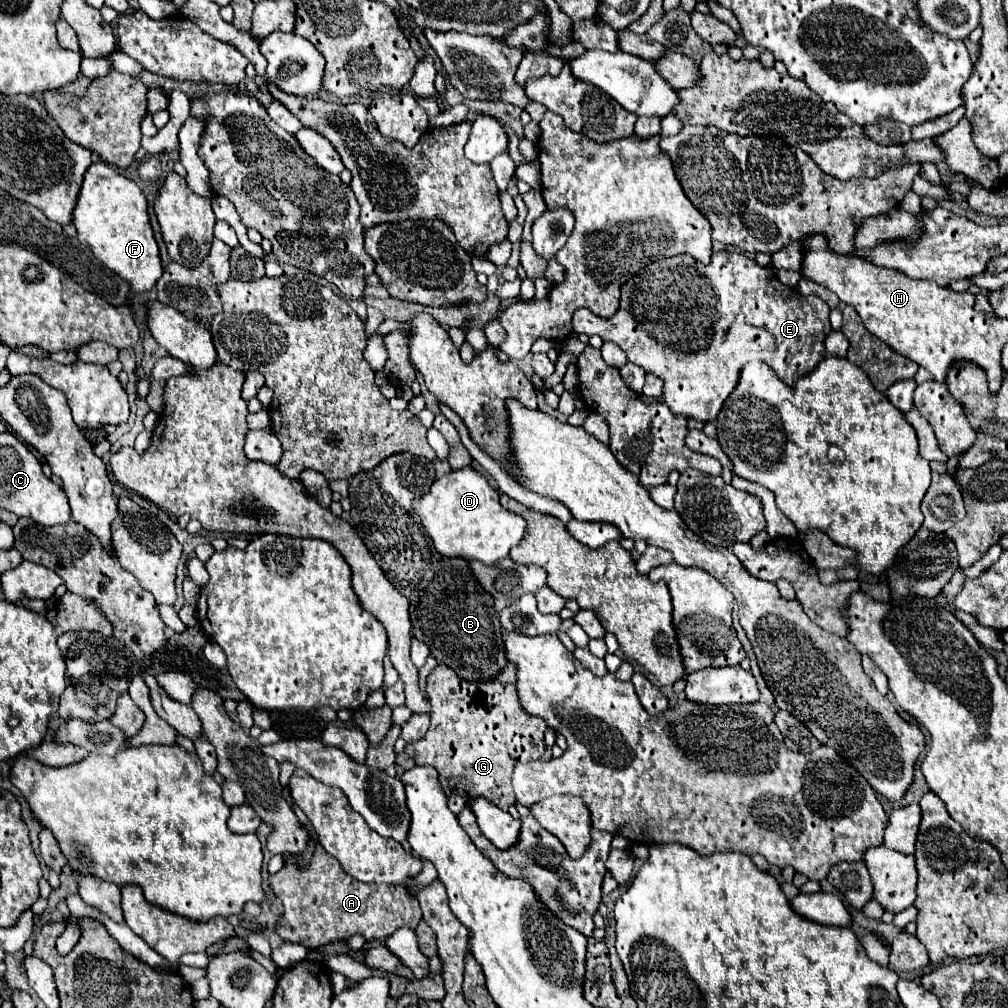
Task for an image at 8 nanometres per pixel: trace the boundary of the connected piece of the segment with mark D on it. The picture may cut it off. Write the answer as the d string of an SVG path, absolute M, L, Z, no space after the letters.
M469 466L435 480L431 490L417 502L417 514L441 556L459 556L483 564L495 564L505 558L525 532L525 520L507 512L499 504L499 492L481 472Z

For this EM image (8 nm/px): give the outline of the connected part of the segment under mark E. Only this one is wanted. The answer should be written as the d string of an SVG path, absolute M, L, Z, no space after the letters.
M721 250L721 252L715 252L713 254L711 264L707 264L707 266L701 264L701 262L697 262L697 260L693 260L693 256L679 254L675 258L665 258L665 260L659 260L659 262L653 262L653 264L641 268L635 276L631 276L623 284L623 288L621 288L621 306L619 306L619 310L617 310L615 316L601 318L601 316L593 316L589 310L577 310L573 314L573 332L577 332L577 334L583 332L583 334L589 334L589 336L599 334L603 340L615 342L627 354L627 358L633 364L637 364L637 366L641 366L641 368L645 368L649 372L655 372L663 380L663 402L667 402L667 406L671 408L673 414L687 416L687 418L695 418L699 422L713 422L717 418L723 402L727 400L727 396L739 384L739 372L741 372L743 364L747 364L751 360L763 360L765 364L769 364L775 370L775 374L787 386L793 386L797 380L801 380L803 374L809 374L825 358L825 354L821 352L821 350L825 350L825 348L821 348L821 342L831 332L831 324L829 324L829 306L827 306L827 302L823 302L817 296L807 296L805 298L799 290L781 284L773 268L763 268L755 260L751 260L751 258L743 256L743 254L737 254L737 252L731 254L727 250Z

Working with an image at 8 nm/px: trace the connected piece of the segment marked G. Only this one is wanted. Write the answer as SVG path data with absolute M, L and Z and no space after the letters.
M439 664L427 676L427 696L431 702L431 726L425 738L409 742L405 752L419 766L433 766L445 794L459 794L469 804L473 798L487 798L501 810L515 804L511 774L519 762L539 760L545 752L543 734L547 724L529 716L517 698L515 666L507 664L495 680L471 684L459 680L455 670Z

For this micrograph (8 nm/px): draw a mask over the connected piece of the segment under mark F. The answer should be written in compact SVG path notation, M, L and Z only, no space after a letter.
M105 162L91 164L85 172L77 206L73 210L77 238L87 244L97 260L131 284L131 292L149 292L163 274L159 246L147 214L147 198L141 188Z

